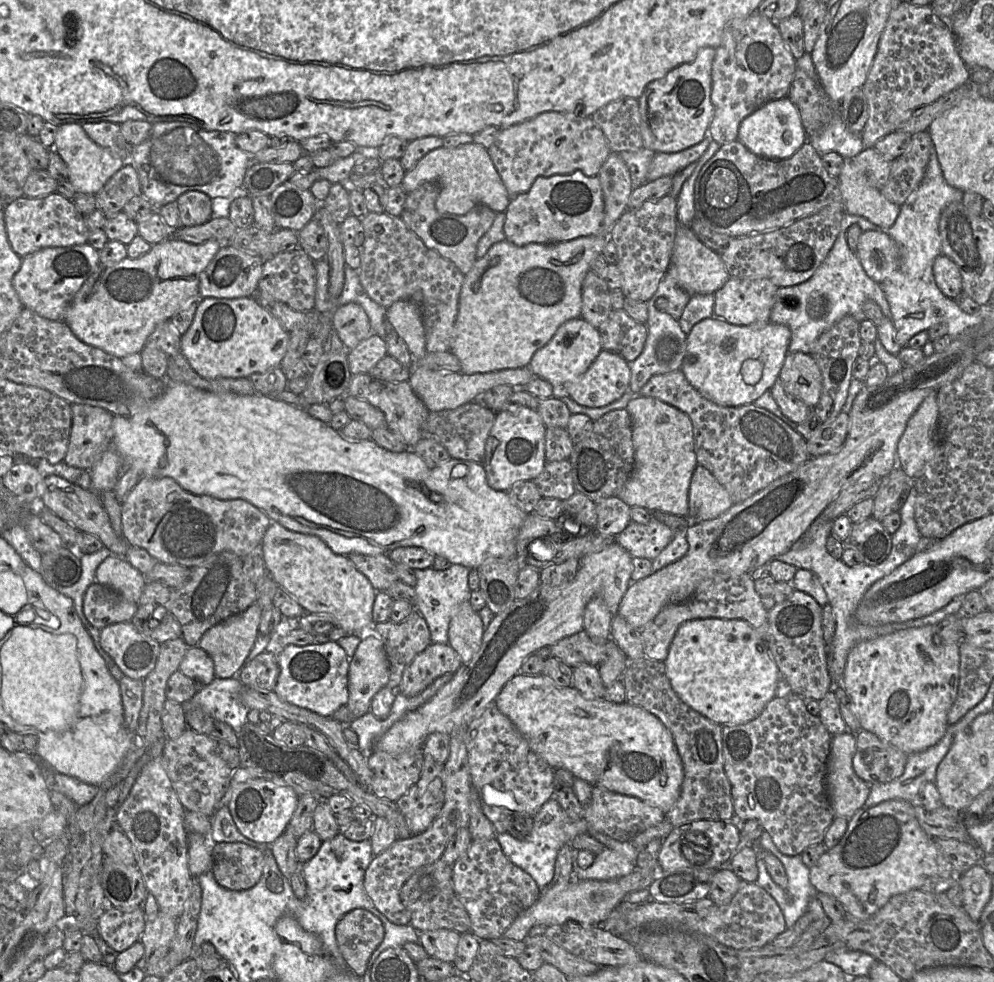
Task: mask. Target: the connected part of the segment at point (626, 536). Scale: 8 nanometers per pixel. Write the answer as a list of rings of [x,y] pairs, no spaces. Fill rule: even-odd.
[[[651,518],[647,524],[630,522],[627,527],[613,537],[614,541],[625,548],[632,557],[655,559],[661,551],[670,543],[674,531],[658,520]]]

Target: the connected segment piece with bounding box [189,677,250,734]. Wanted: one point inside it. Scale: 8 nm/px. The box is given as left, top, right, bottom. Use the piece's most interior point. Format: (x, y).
(220, 698)

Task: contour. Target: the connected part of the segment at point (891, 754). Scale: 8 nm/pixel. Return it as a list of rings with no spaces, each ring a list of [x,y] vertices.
[[[867,730],[856,733],[853,769],[858,777],[869,784],[890,782],[899,777],[906,762],[907,754],[874,733]]]

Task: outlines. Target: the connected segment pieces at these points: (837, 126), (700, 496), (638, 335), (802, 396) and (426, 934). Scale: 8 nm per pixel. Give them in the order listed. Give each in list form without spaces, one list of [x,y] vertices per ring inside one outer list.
[[[841,115],[834,117],[821,133],[811,136],[808,141],[820,156],[835,152],[844,159],[852,159],[864,149],[860,135],[846,129]]]
[[[697,465],[688,492],[687,518],[690,522],[714,519],[732,505],[733,502],[725,488],[707,469]]]
[[[623,309],[612,310],[597,330],[602,349],[620,355],[627,362],[639,356],[647,336],[646,324],[634,321]]]
[[[801,352],[787,353],[778,376],[784,390],[809,408],[820,399],[822,375],[815,360]]]
[[[448,929],[417,932],[419,942],[428,957],[453,963],[460,934]]]

